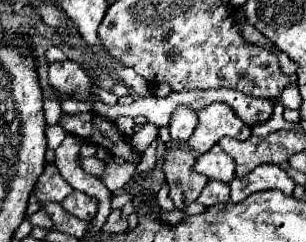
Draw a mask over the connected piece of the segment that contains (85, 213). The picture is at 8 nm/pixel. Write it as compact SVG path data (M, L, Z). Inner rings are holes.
M73 190L63 202L61 206L65 208L65 212L69 212L71 216L79 218L79 220L85 220L85 222L91 222L95 212L97 212L97 204L95 204L95 198L83 194L83 192L77 192Z

